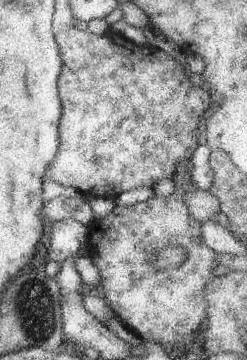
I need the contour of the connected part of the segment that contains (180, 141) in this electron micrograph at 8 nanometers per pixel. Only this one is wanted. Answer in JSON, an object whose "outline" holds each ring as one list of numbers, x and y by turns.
{"outline":[[77,25,70,28,64,36,64,40,60,42,62,48,62,74,58,80,58,88,60,88,60,98,62,98,62,118,60,118,60,146,58,146,58,154,54,156,54,160,48,166,48,174,46,176,54,182,61,184,65,188,78,188,84,195,93,198,112,198,122,192,134,190,138,188,154,188,160,180,172,178,176,164,191,160,192,154,196,146,198,146,198,133,200,132,206,114,212,104,209,90,206,86,196,85,196,83,186,75,184,67,182,67,170,55,160,49,152,46,136,45,120,33,107,32,102,36,91,34,84,25]]}

